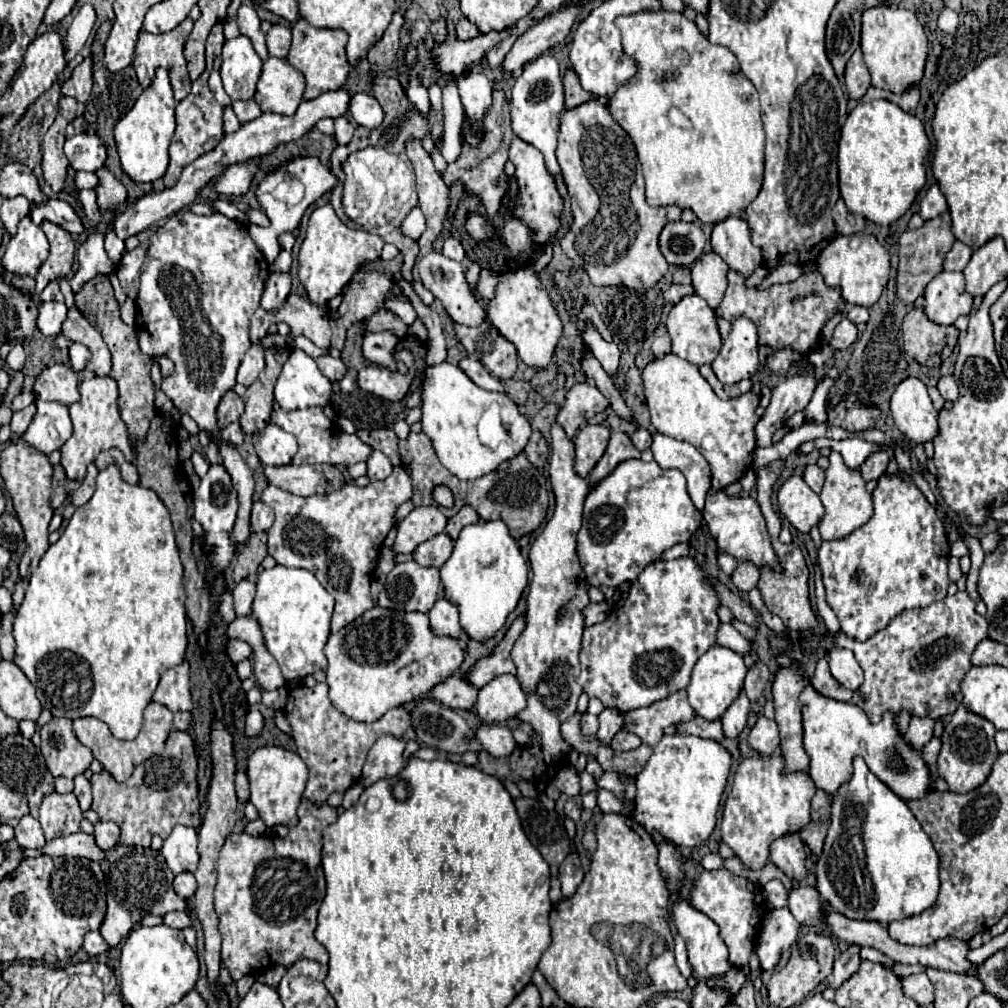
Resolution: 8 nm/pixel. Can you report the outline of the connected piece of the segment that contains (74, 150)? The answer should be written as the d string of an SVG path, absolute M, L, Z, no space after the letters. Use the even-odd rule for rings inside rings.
M77 134L65 140L65 156L73 170L95 172L105 162L105 144L97 134Z

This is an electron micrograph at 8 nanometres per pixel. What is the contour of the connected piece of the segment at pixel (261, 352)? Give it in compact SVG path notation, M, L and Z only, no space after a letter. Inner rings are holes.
M251 346L245 354L245 358L241 360L241 366L239 366L239 374L237 374L237 382L243 384L243 386L251 386L259 372L265 368L265 352L267 348L265 346Z

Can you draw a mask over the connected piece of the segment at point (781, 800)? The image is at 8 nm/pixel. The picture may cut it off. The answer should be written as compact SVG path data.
M781 754L743 758L735 770L731 794L723 808L723 842L735 852L745 868L761 870L769 860L773 840L793 832L799 834L805 824L809 824L813 792L817 792L817 788L811 776L807 772L787 772Z

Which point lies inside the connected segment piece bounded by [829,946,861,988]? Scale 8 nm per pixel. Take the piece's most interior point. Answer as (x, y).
(847, 964)

